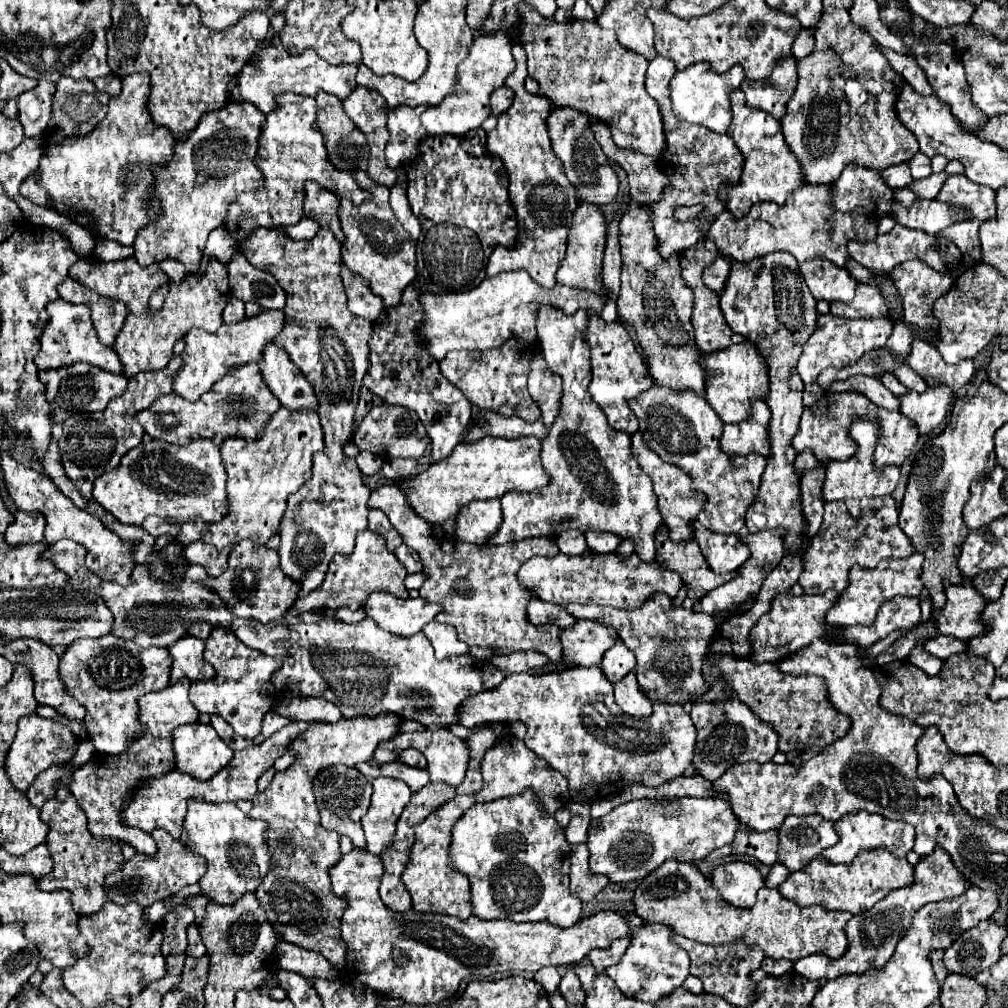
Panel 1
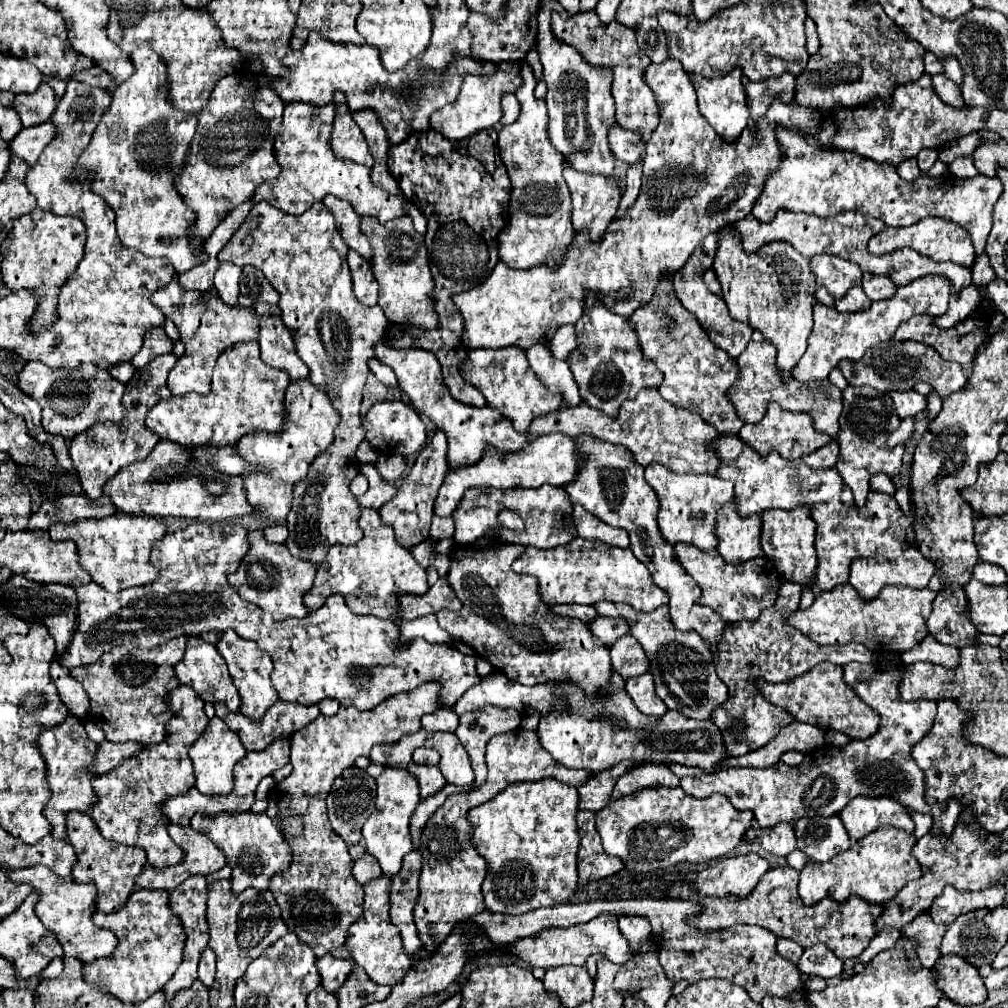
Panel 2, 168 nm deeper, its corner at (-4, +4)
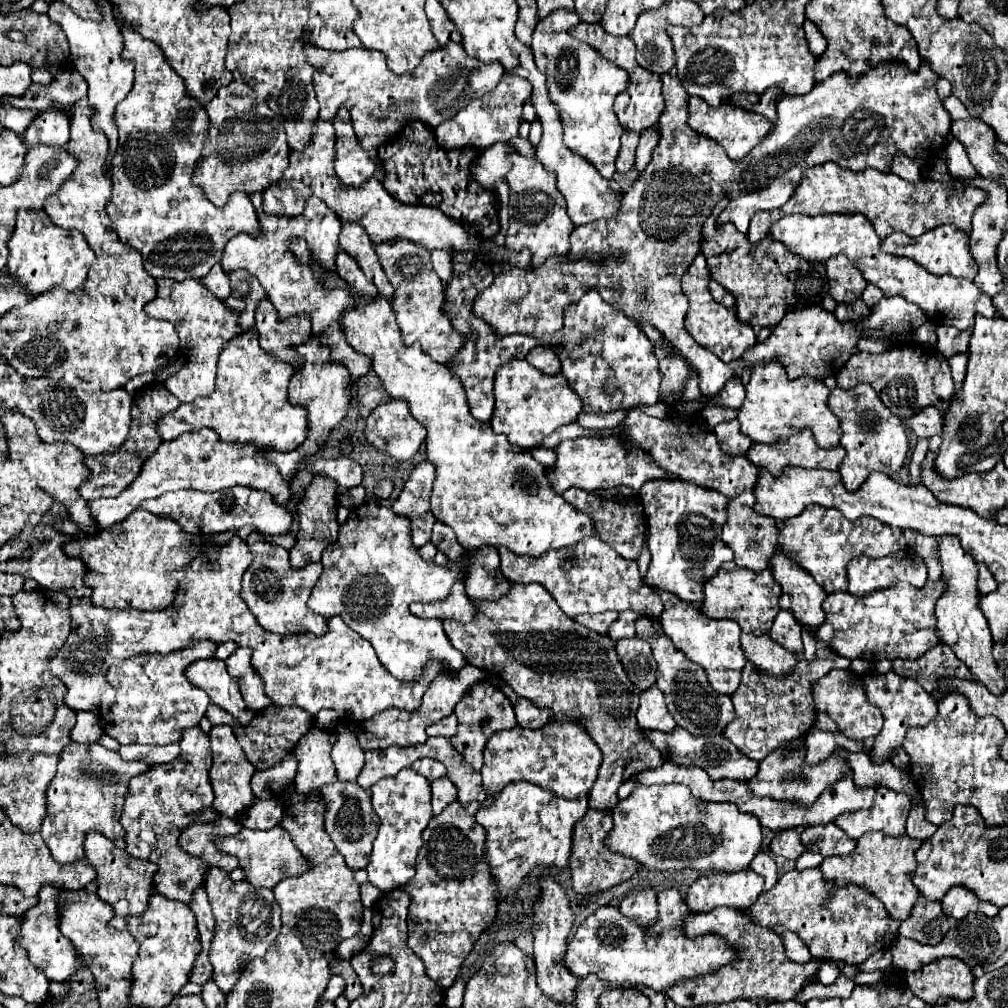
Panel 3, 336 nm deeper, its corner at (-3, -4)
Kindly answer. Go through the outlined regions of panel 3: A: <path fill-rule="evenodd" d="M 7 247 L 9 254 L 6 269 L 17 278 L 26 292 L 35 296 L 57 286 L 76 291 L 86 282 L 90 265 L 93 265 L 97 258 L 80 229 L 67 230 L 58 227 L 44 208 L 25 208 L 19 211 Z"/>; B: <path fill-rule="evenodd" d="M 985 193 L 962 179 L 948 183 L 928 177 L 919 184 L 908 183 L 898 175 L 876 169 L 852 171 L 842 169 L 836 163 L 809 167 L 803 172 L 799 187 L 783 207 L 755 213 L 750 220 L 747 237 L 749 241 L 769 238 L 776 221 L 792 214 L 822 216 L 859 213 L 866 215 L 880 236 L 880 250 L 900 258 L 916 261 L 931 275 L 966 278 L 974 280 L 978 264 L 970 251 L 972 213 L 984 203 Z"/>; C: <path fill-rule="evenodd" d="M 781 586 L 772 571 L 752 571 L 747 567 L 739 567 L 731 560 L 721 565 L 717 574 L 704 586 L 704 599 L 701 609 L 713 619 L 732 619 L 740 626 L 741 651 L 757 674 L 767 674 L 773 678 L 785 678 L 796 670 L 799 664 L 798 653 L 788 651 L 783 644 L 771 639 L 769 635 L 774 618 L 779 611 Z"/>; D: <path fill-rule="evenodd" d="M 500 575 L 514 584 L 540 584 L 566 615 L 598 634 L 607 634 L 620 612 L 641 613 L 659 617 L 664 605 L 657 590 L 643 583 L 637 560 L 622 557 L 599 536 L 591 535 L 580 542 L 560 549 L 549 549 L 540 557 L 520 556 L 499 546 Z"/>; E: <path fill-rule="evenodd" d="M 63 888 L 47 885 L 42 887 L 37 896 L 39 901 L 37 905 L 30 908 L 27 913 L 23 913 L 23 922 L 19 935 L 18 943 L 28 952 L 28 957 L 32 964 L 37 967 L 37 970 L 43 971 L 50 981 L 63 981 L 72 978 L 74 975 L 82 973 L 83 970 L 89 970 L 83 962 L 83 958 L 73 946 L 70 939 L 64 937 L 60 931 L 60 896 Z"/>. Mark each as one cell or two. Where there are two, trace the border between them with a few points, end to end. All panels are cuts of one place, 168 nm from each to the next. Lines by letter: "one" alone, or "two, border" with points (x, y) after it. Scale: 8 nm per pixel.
A: one
B: two, border (968, 234), (953, 224), (944, 223), (932, 227), (915, 237), (895, 231), (881, 239)
C: two, border (741, 632), (749, 632), (754, 635), (768, 634)
D: two, border (618, 614), (615, 611), (602, 611), (581, 613), (576, 618)
E: one

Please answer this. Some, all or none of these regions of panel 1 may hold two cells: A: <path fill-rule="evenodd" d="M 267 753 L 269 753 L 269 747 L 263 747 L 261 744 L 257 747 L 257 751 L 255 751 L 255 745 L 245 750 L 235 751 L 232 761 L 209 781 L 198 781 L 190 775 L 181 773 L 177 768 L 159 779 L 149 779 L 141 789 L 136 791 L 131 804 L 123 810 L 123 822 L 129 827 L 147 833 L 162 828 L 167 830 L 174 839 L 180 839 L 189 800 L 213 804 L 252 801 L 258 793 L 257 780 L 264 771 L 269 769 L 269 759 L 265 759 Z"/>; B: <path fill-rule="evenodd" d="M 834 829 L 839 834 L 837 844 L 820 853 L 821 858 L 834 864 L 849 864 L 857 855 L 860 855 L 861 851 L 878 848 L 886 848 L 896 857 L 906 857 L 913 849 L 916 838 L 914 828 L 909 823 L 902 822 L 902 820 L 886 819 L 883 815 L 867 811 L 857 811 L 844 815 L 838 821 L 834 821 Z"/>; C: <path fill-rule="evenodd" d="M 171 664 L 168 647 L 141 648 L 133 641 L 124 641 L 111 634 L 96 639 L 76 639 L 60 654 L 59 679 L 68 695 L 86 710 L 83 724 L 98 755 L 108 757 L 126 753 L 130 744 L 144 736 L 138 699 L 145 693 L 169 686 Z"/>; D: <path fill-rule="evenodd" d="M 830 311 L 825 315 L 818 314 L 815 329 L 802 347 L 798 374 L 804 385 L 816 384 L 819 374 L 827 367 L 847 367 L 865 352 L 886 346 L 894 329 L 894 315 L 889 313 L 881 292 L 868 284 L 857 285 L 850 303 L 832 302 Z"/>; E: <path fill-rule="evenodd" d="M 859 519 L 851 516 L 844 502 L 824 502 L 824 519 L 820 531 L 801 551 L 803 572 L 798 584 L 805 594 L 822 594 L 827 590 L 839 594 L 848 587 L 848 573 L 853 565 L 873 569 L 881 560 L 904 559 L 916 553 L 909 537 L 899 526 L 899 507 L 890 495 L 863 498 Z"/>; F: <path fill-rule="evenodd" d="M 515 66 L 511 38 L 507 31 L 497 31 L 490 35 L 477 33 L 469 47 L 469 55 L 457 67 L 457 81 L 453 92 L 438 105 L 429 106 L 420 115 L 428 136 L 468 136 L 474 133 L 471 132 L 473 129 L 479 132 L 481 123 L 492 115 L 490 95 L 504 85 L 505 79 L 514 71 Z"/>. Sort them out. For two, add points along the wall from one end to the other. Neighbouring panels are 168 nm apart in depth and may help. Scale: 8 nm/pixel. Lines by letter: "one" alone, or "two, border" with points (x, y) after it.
A: one
B: one
C: one
D: two, border (830, 313), (846, 318), (887, 316), (893, 322)
E: one
F: one

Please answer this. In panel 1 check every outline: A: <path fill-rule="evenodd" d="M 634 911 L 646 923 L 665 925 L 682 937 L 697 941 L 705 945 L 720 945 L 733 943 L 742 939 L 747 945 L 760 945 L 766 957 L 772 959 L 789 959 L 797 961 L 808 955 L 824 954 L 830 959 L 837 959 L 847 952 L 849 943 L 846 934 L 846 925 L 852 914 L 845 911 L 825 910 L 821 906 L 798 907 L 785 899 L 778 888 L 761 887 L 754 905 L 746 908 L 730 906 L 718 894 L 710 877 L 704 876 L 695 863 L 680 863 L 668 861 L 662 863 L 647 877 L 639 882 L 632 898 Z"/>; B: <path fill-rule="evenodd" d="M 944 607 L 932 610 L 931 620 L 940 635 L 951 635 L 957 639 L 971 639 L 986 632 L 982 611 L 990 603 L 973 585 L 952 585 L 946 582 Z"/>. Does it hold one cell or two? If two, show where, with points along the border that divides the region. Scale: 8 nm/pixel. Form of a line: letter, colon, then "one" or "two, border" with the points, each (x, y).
A: one
B: one

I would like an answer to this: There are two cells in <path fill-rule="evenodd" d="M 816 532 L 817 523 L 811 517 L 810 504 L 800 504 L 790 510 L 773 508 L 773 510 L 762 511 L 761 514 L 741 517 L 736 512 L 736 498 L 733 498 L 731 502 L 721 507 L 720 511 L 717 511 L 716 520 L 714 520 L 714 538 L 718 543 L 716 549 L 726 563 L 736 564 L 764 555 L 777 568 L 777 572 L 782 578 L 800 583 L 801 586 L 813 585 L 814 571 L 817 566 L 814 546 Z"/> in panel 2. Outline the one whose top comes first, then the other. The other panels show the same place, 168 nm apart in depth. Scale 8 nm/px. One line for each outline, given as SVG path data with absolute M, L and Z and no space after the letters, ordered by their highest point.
M736 498L721 507L717 511L716 520L714 520L714 538L717 540L717 551L721 554L726 563L736 564L739 562L750 561L763 555L760 542L762 522L760 514L750 517L741 517L736 512Z
M800 504L794 509L762 511L760 514L762 530L760 542L763 555L777 568L777 572L789 581L801 586L813 585L814 571L817 566L817 554L814 546L817 523L811 517L811 505Z

